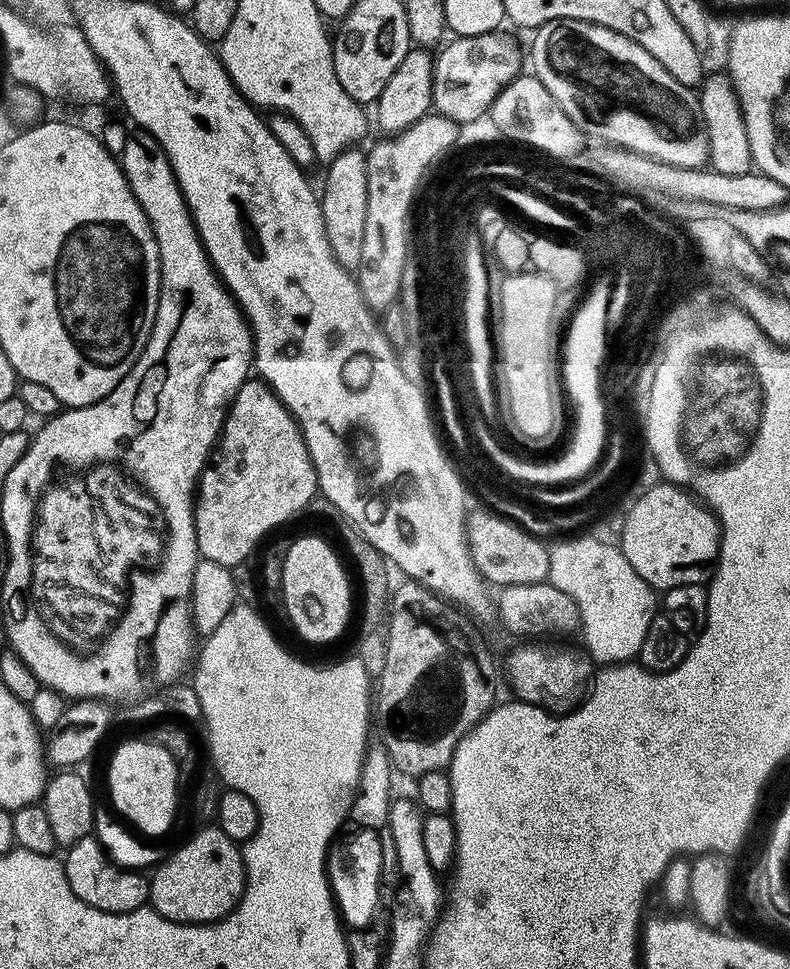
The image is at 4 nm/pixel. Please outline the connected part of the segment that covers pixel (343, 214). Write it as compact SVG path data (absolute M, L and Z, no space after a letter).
M359 147L346 149L328 165L324 176L324 192L319 193L320 209L324 215L324 229L332 247L332 254L352 270L359 265L363 244L363 223L366 219L367 158Z

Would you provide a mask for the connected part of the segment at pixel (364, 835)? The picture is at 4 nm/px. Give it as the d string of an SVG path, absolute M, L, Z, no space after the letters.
M359 827L340 848L334 852L332 871L328 876L334 876L330 886L336 886L333 896L340 896L336 901L337 909L343 923L352 930L367 929L376 912L380 900L380 878L384 866L384 850L379 837L379 831Z

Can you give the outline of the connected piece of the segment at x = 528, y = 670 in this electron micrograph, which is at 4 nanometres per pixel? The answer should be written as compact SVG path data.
M524 642L522 646L516 647L506 658L506 670L508 672L508 678L512 684L513 690L516 692L517 696L515 696L521 703L527 704L535 704L537 707L543 708L545 711L548 711L552 714L566 714L570 712L572 709L575 709L586 696L587 688L593 679L596 666L591 656L588 655L587 651L581 649L574 649L568 646L558 646L556 644L528 644L532 642Z

